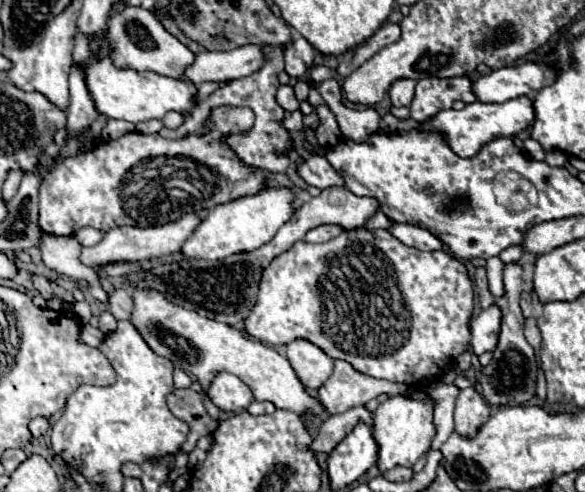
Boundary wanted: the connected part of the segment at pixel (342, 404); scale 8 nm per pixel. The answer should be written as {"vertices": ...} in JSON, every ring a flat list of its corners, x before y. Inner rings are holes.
{"vertices":[[335,360,329,380,317,390,317,398,329,414,341,414,353,406,363,406,381,394,407,394,407,384,371,378,355,370,345,360]]}

